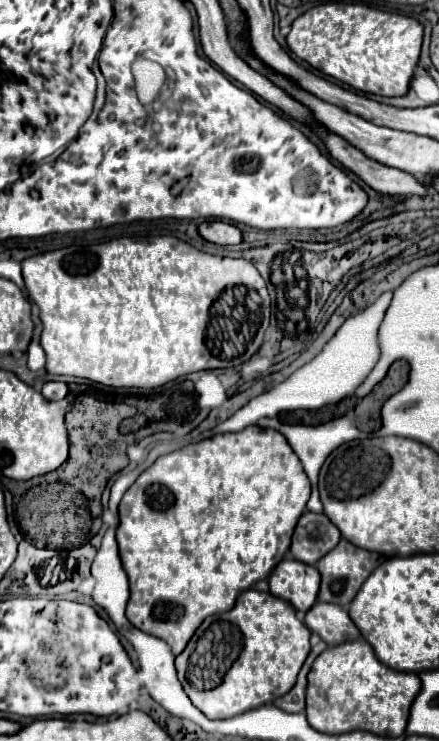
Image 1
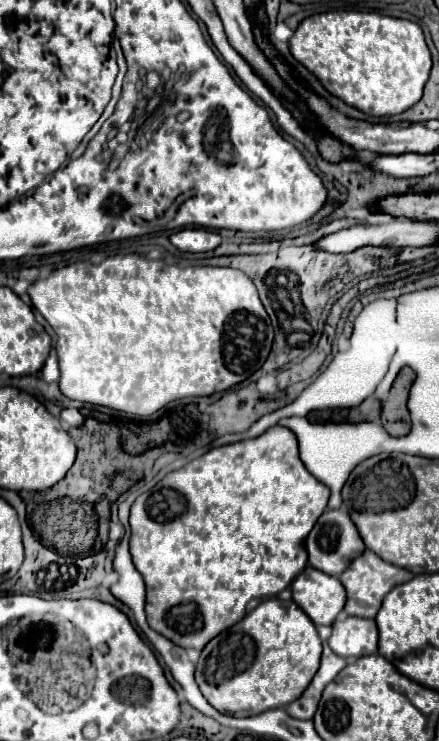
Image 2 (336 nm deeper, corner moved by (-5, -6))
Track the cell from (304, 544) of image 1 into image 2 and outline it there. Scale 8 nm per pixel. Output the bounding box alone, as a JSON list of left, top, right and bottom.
[306,510,366,576]

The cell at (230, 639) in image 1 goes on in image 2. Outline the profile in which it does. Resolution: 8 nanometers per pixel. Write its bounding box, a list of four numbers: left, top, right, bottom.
[196,598,322,714]

